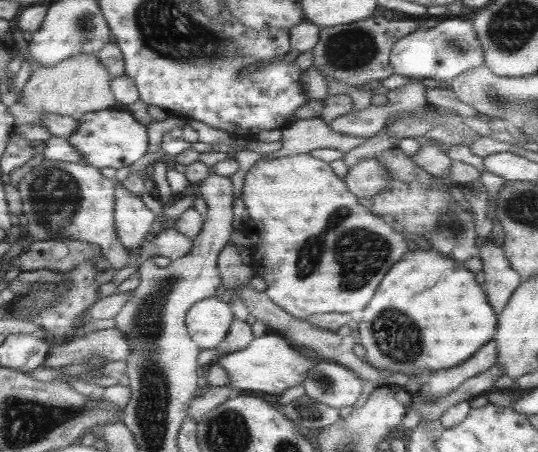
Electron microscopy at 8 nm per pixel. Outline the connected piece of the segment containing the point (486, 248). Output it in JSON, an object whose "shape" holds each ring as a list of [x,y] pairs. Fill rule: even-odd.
{"shape":[[[491,238],[480,242],[479,255],[484,270],[482,289],[490,305],[499,314],[522,280],[512,269],[504,250]]]}

